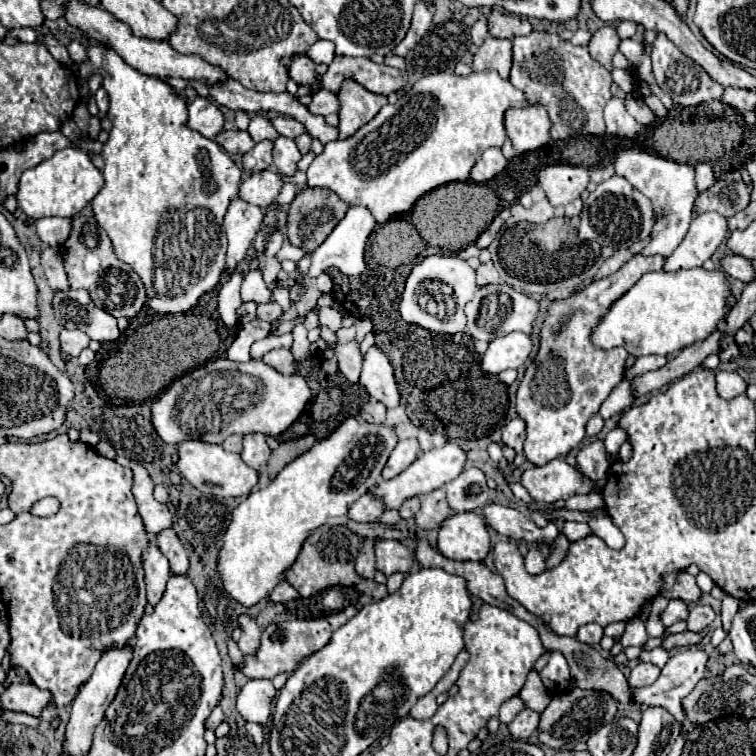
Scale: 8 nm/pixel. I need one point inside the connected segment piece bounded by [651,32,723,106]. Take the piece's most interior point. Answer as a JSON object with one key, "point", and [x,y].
{"point":[676,74]}

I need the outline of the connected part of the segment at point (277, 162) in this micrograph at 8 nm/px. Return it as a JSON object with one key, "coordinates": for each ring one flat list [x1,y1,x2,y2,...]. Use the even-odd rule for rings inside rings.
{"coordinates":[[279,136,273,148,273,166,285,176,293,176,297,172,299,160,301,160,301,152,295,146,295,142,291,138]]}

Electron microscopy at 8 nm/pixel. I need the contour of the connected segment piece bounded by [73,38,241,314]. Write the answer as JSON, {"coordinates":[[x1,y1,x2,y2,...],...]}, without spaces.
{"coordinates":[[87,38,83,46,87,50,87,60,73,64,73,72,83,80,89,80,93,74,103,78,101,86,111,100,107,116,113,122,109,138,101,150,105,160,105,186,91,202,93,216,109,234,113,252,119,260,129,264,141,276,149,296,147,304,159,314,187,312,197,304,199,296,219,282,225,268,227,236,223,232,223,216,229,202,239,192,241,170,215,140,187,128,187,102,173,86,123,64,119,54,99,40]]}

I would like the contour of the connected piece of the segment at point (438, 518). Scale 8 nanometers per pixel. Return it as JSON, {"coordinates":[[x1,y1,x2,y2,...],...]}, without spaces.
{"coordinates":[[443,488,423,494,421,496,421,508,415,514,415,524,423,530,437,530,445,518,449,518,453,512,445,500]]}

